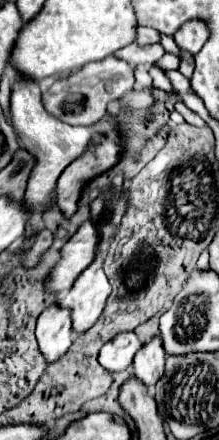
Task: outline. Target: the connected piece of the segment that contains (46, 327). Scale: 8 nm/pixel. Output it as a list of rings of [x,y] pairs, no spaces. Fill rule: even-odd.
[[[53,302],[45,312],[41,312],[35,334],[39,340],[39,350],[47,362],[63,356],[73,340],[69,308],[61,308],[61,304]]]

